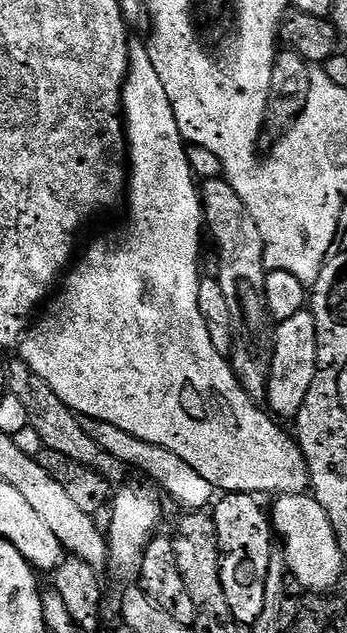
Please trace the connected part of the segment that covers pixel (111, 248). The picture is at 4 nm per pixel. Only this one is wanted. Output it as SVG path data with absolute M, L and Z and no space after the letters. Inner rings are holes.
M133 41L129 44L129 72L125 78L125 88L121 91L121 103L123 106L123 135L127 140L129 231L123 232L118 239L101 239L86 249L85 260L81 264L78 262L64 276L63 286L56 292L56 295L58 294L57 300L55 300L55 295L52 302L48 304L48 307L50 306L49 315L43 316L44 314L42 314L26 331L25 338L19 344L20 362L27 364L39 377L43 377L43 381L47 381L47 385L51 385L51 389L55 389L59 401L66 403L71 410L77 412L78 416L85 419L98 419L107 425L115 425L115 429L123 429L127 433L131 433L131 437L139 437L151 445L171 449L171 453L183 457L183 461L187 461L187 465L191 465L191 469L195 469L195 473L199 473L206 481L211 481L211 485L218 492L258 493L257 491L270 491L270 496L273 497L308 492L310 490L309 470L296 438L290 432L288 435L280 427L281 423L268 410L260 411L257 408L260 406L245 392L240 381L237 380L230 360L218 353L215 345L211 345L211 333L207 333L207 321L203 317L203 313L199 313L199 285L203 278L203 272L201 272L203 212L201 210L199 183L188 163L187 144L181 138L181 130L175 121L175 113L171 109L171 101L167 101L167 92L163 90L163 81L159 81L159 73L155 70L155 61L151 61L148 46L144 42Z

